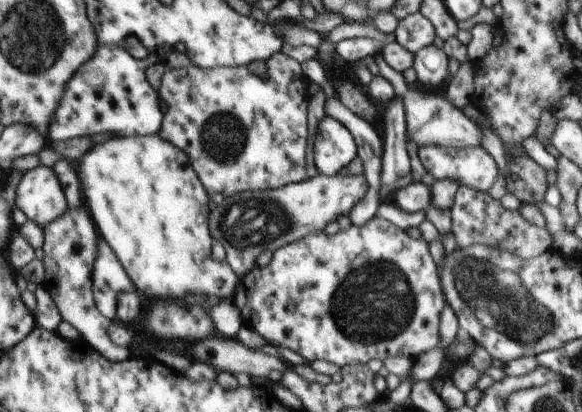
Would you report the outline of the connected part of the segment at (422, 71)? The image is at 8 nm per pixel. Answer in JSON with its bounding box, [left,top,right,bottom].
[413,44,448,91]

